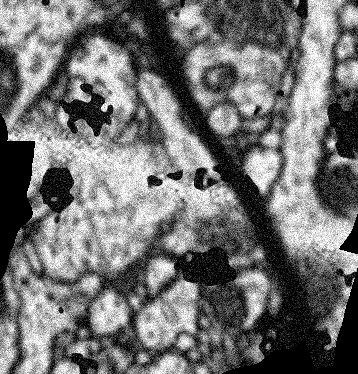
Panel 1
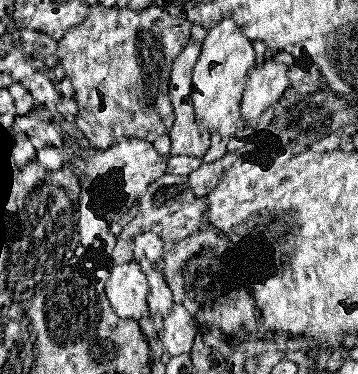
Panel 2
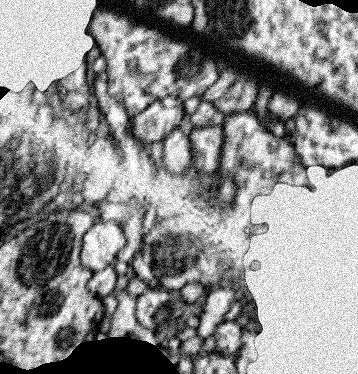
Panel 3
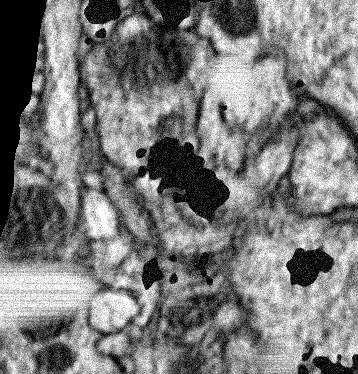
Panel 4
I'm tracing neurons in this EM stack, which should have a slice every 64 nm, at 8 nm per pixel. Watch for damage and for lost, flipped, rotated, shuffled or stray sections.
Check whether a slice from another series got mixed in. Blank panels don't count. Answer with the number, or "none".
none

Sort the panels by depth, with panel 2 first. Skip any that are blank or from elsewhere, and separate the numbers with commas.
2, 3, 4, 1

